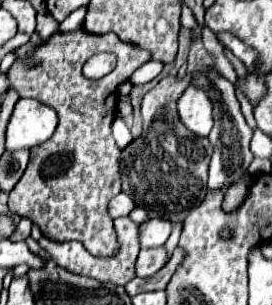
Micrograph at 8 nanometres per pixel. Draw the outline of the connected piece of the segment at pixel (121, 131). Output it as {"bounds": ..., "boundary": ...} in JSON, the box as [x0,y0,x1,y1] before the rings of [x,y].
{"bounds":[111,116,133,148],"boundary":[[[117,116],[117,118],[113,120],[113,124],[111,124],[111,132],[113,132],[113,138],[115,138],[115,142],[117,142],[119,148],[127,146],[127,142],[131,142],[131,138],[133,138],[133,134],[131,134],[129,128],[125,126],[123,118],[119,118],[119,116]]]}

